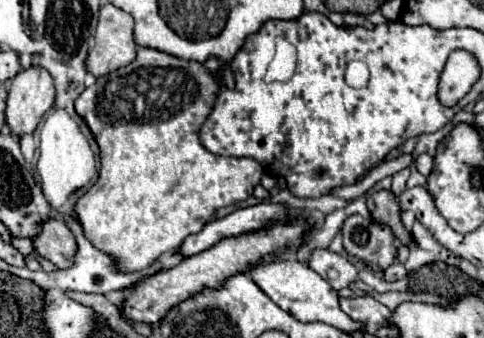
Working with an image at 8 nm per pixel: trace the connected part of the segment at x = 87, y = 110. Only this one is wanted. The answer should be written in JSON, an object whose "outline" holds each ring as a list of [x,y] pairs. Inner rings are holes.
{"outline":[[[140,46],[140,48],[138,48],[138,54],[136,54],[136,60],[134,60],[132,64],[128,64],[128,66],[124,66],[124,68],[112,72],[112,74],[100,76],[100,78],[94,82],[94,86],[86,88],[86,90],[78,96],[78,100],[76,100],[76,112],[86,120],[86,124],[90,126],[90,130],[92,130],[92,134],[94,134],[98,146],[100,146],[100,162],[102,162],[102,168],[100,168],[100,180],[98,180],[92,188],[88,188],[88,192],[76,202],[74,210],[76,210],[78,218],[80,218],[80,224],[82,224],[82,228],[84,228],[86,238],[88,238],[96,248],[100,248],[102,252],[108,252],[108,254],[112,254],[114,258],[118,258],[118,260],[120,260],[120,270],[122,270],[122,272],[124,272],[124,270],[142,270],[142,268],[148,268],[154,260],[160,258],[160,254],[164,254],[164,252],[168,252],[168,250],[180,246],[180,244],[184,242],[186,236],[200,232],[202,226],[212,218],[212,214],[214,214],[218,208],[230,206],[230,204],[236,204],[236,202],[246,200],[246,198],[252,194],[254,186],[260,182],[264,170],[262,170],[262,164],[260,164],[258,160],[254,160],[254,158],[234,158],[234,156],[212,154],[212,152],[208,152],[208,150],[202,146],[202,142],[200,142],[200,128],[202,128],[202,124],[206,122],[206,118],[210,116],[210,110],[214,110],[214,102],[216,102],[216,98],[218,98],[222,86],[224,86],[224,70],[222,70],[222,68],[216,70],[216,72],[212,72],[212,70],[208,70],[208,68],[206,68],[204,64],[200,64],[200,62],[184,60],[184,58],[166,54],[166,52],[162,52],[162,50],[142,48],[142,46]],[[142,82],[144,82],[144,86],[146,86],[146,92],[140,92],[140,84],[142,84]]]}

